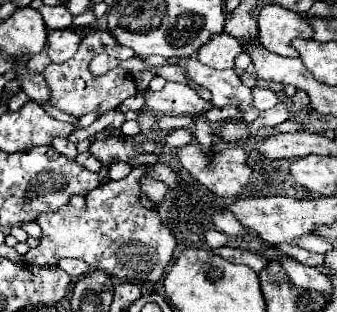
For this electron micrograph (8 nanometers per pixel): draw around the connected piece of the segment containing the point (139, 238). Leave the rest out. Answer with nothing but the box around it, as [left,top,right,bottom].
[23,165,175,285]

